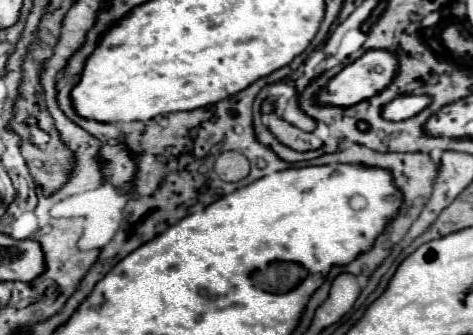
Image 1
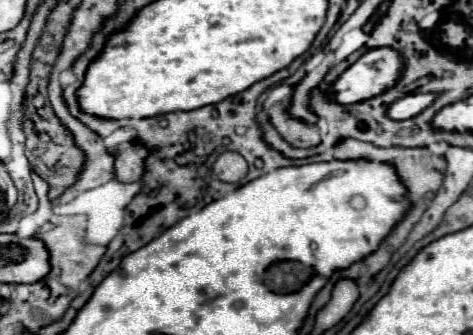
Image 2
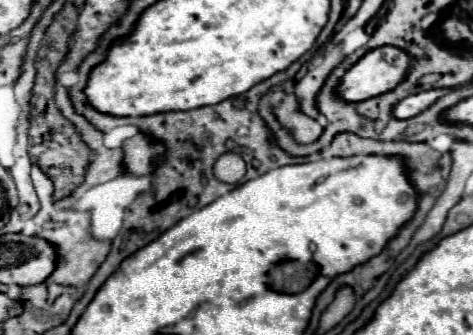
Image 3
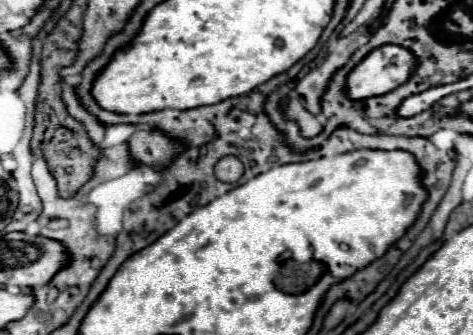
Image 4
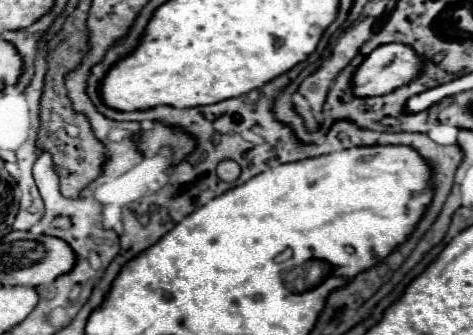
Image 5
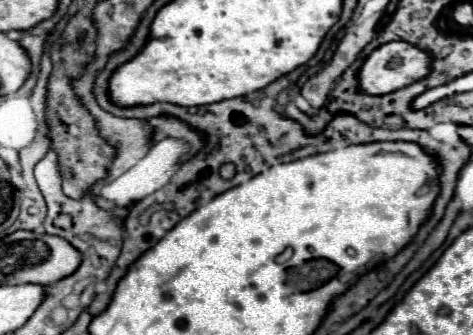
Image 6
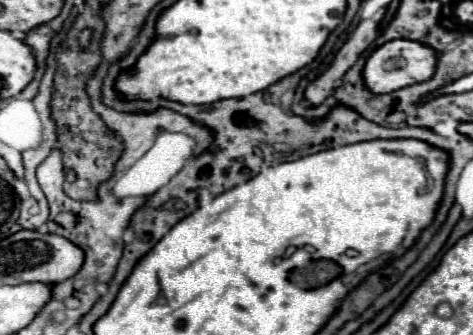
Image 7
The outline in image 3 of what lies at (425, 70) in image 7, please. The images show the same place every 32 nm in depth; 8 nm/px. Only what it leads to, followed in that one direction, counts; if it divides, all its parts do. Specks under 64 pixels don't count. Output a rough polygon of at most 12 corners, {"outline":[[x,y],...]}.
{"outline":[[392,46],[366,52],[336,86],[344,102],[390,92],[408,72]]}

